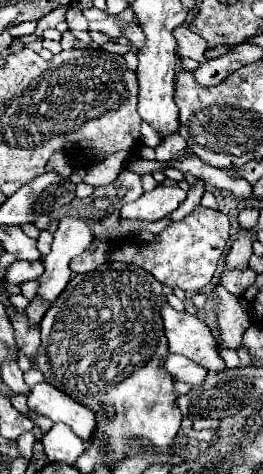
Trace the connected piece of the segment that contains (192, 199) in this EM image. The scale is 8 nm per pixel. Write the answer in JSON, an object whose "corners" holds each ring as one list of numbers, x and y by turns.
{"corners":[[199,181,193,189,189,189,189,195,187,195,187,199,183,201,183,205,181,205,179,209,175,209,175,211,169,215,169,219,171,219,171,221,179,221,179,219,183,219,191,209,195,209,195,207,199,205,203,193,205,193,205,189,203,189,203,181]]}

